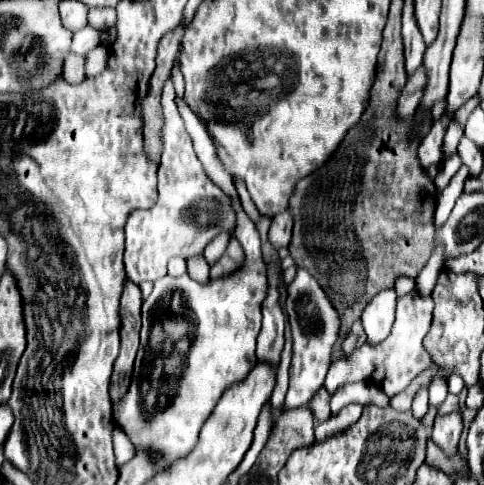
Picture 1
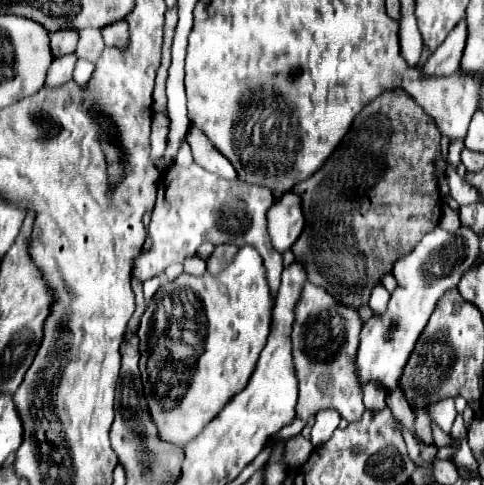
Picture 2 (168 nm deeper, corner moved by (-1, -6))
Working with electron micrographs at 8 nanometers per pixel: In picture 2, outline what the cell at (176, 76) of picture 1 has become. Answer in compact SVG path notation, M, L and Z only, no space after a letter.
M183 141L181 149L179 149L179 153L177 153L177 159L175 159L175 163L177 163L179 167L189 167L189 165L193 163L193 155L191 155L191 147L187 145L187 141Z

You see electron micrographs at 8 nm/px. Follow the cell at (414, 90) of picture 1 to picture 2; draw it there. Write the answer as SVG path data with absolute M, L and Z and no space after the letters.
M461 21L449 33L449 39L445 39L445 43L425 63L423 67L425 75L451 75L453 71L457 71L465 49L465 41L467 41L467 23Z

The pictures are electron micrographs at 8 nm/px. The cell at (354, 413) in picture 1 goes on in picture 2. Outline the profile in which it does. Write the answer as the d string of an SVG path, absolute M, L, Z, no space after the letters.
M305 283L305 291L301 295L301 303L297 305L297 323L293 327L293 359L299 381L299 401L297 401L297 417L307 421L323 409L337 411L343 419L357 421L361 419L363 393L359 383L359 367L357 367L357 349L359 349L359 333L361 319L357 309L345 307L337 303L327 291L313 283Z

